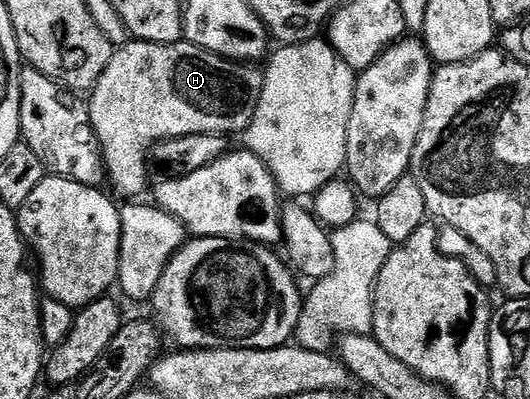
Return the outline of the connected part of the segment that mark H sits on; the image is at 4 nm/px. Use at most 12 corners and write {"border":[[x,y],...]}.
{"border":[[195,44],[116,47],[90,89],[114,195],[147,151],[246,133],[263,72]]}

